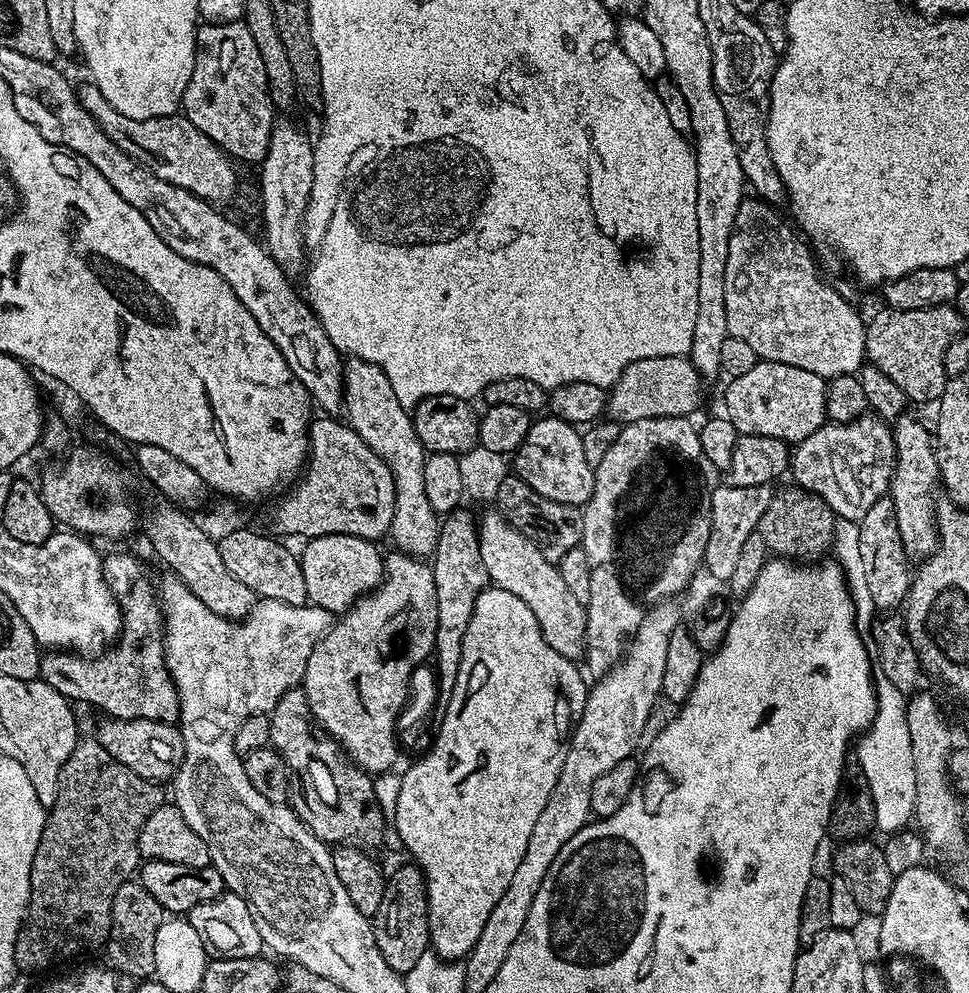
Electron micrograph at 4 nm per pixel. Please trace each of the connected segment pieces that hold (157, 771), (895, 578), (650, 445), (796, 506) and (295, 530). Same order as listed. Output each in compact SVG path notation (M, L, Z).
M101 719L100 729L94 732L94 738L122 766L134 770L147 780L157 782L171 781L180 769L184 757L184 743L179 727L175 723L167 724L161 720L114 720Z
M882 498L874 502L874 506L866 510L866 514L858 523L862 563L866 565L866 582L870 586L870 598L874 598L877 610L899 609L907 601L913 573L910 568L908 572L910 557L902 546L902 534L898 534L898 514L894 514L894 502L891 498Z
M667 416L666 418L642 418L621 427L614 446L602 457L602 462L594 465L594 494L582 506L582 538L580 547L586 550L588 563L593 566L604 566L605 557L609 556L612 545L613 505L616 497L623 492L628 482L629 472L640 464L653 448L661 447L664 454L677 452L684 460L701 459L700 434L697 425L686 416Z
M799 486L784 488L773 495L766 514L762 514L759 531L765 539L769 553L780 558L791 558L797 562L812 562L832 548L832 535L837 517L825 497L807 492Z
M340 418L313 419L308 430L308 459L302 475L287 489L288 493L280 500L272 520L276 523L275 531L281 537L325 536L326 534L350 534L358 538L366 538L373 542L387 537L394 522L394 482L390 468L358 438L353 428Z

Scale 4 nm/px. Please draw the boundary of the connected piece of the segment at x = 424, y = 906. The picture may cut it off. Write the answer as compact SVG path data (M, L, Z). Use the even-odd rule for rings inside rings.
M407 862L396 873L387 877L382 902L375 916L371 917L374 942L386 958L390 970L405 974L417 965L418 958L429 951L428 939L428 891L424 885L424 874L415 863Z

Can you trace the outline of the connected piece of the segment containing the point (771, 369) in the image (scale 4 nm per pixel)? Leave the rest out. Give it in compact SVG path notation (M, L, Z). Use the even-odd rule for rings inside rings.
M757 359L756 364L746 370L746 374L738 374L727 381L724 388L723 415L736 427L739 435L760 435L762 439L784 440L789 446L801 444L814 430L818 430L828 420L826 414L825 377L810 374L810 370L802 370L798 366L786 366L782 362Z

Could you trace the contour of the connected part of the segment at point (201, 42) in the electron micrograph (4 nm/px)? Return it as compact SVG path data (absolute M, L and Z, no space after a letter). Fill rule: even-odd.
M243 22L201 23L197 27L196 57L184 94L182 114L233 161L245 160L254 166L261 163L270 146L274 109L262 54L258 54L258 46Z

